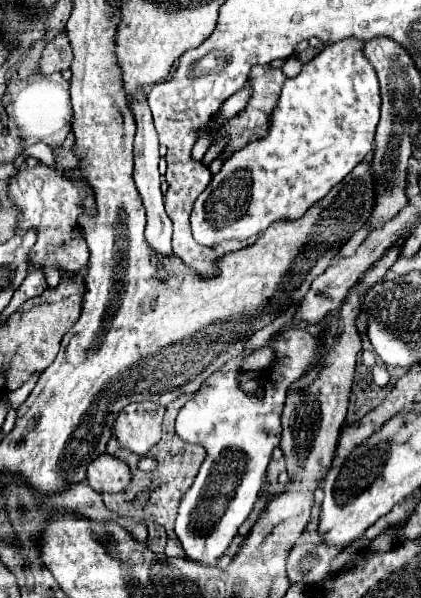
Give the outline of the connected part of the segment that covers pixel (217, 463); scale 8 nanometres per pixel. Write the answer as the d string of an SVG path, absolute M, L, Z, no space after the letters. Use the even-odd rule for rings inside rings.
M307 324L291 326L275 342L271 342L271 348L277 352L277 356L275 356L273 366L269 366L261 374L261 384L265 388L263 400L257 400L257 398L241 392L239 382L237 382L237 372L227 372L227 374L215 372L207 378L207 386L203 386L195 394L193 402L187 402L177 414L175 432L185 442L201 444L207 450L207 458L201 464L193 486L181 500L177 522L175 522L175 532L177 532L177 538L179 538L187 558L201 562L205 566L215 566L217 558L227 550L227 546L231 544L239 526L247 520L249 512L253 510L253 504L259 498L259 490L265 482L265 470L271 460L271 452L275 446L279 446L279 440L281 440L281 420L279 418L281 418L283 404L285 404L285 392L295 380L299 380L299 376L303 372L307 372L319 360L319 354L321 354L319 342L307 332Z

